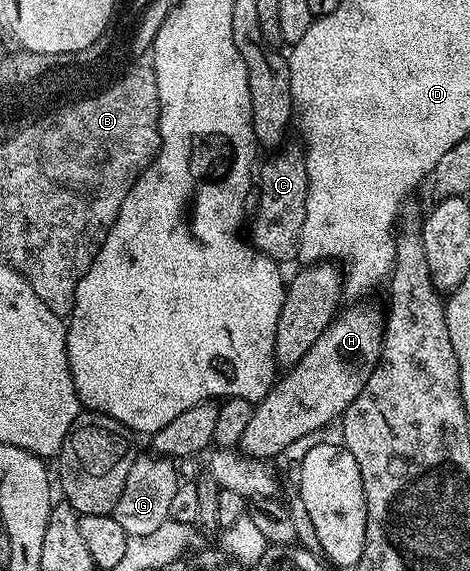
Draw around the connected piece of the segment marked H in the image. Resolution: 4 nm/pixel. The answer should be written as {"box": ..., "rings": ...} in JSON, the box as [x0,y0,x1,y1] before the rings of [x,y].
{"box":[241,303,384,459],"rings":[[[354,303],[351,309],[339,312],[330,326],[320,335],[316,343],[308,349],[299,362],[285,370],[284,377],[279,376],[268,391],[264,400],[257,402],[252,411],[252,419],[242,436],[241,452],[255,459],[281,458],[296,439],[304,439],[314,435],[317,429],[339,420],[346,408],[354,402],[356,395],[364,391],[364,383],[368,383],[368,375],[376,367],[382,350],[382,331],[384,328],[384,313],[381,308],[373,309],[370,305]]]}

